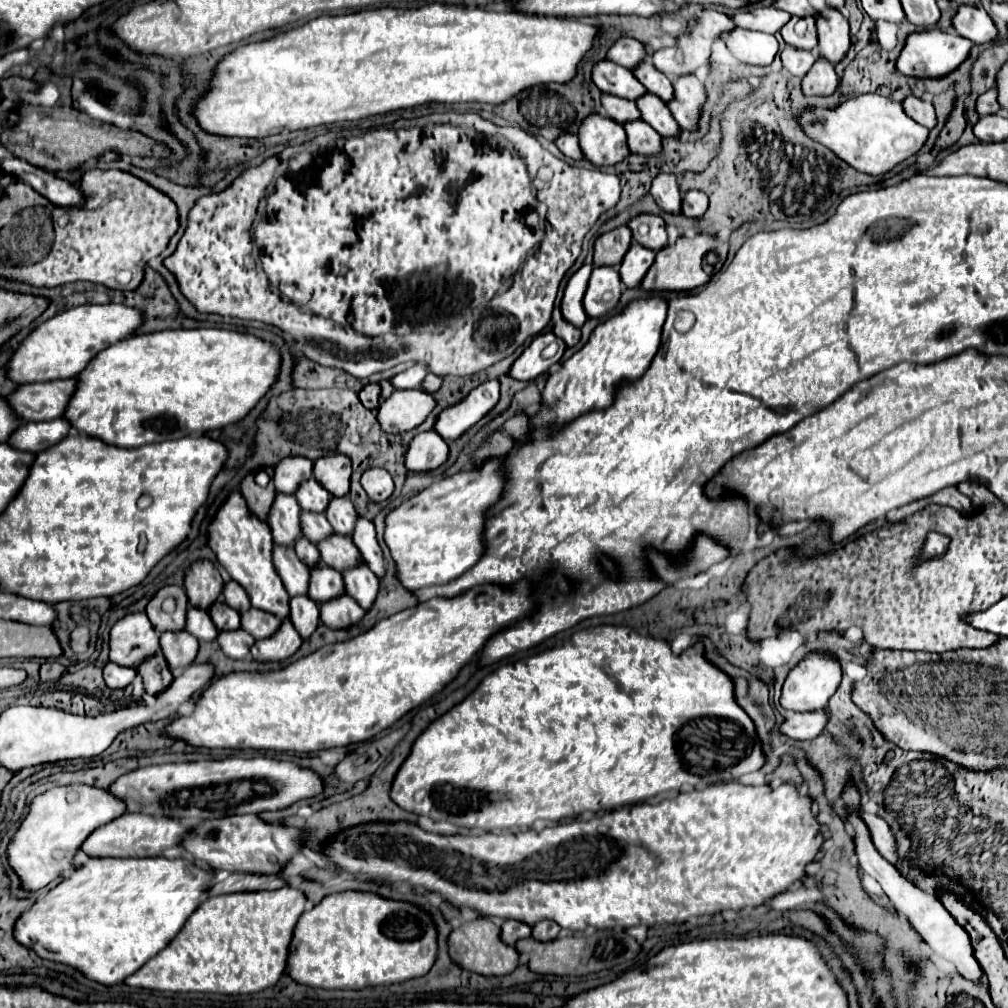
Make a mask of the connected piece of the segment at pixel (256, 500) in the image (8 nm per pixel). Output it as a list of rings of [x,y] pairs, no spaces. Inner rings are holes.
[[[250,473],[242,485],[240,485],[240,491],[250,507],[250,511],[260,517],[260,521],[266,521],[268,513],[270,513],[270,505],[274,503],[274,497],[276,497],[276,489],[274,489],[274,483],[270,481],[266,487],[260,487],[256,481],[254,481],[254,475]]]

